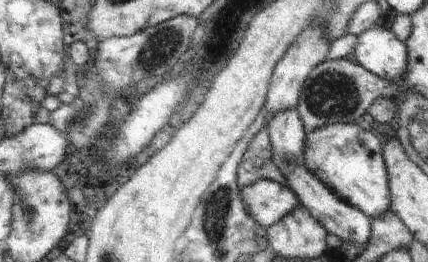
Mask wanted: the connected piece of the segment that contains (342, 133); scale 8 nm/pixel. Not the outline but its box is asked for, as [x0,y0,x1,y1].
[304,122,390,218]

